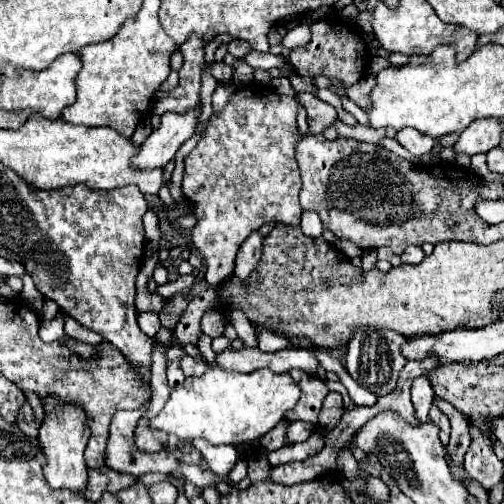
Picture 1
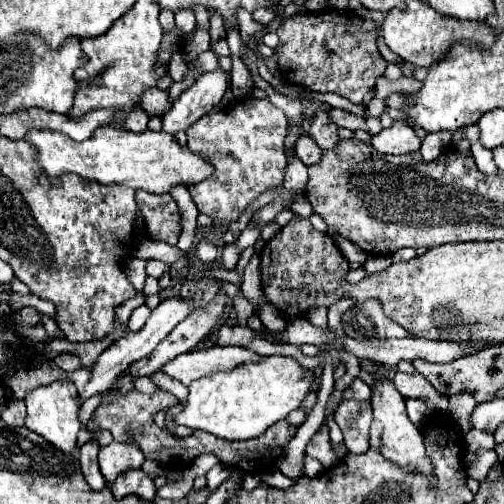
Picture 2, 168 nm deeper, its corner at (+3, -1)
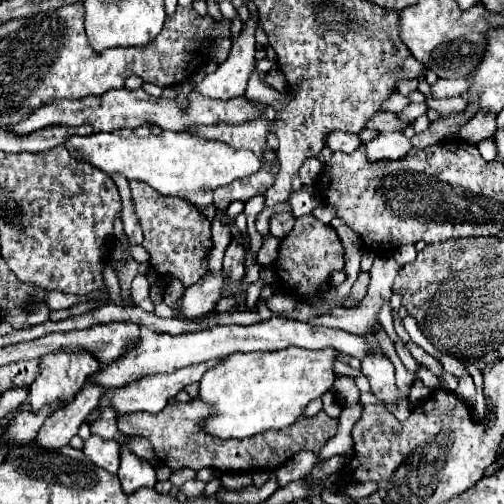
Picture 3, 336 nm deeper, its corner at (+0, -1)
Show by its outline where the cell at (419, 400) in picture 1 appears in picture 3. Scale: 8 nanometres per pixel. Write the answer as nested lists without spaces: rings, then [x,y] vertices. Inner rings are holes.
[[[386,299],[380,313],[378,313],[378,321],[382,323],[382,327],[386,329],[386,333],[390,335],[390,339],[394,341],[396,339],[396,333],[394,333],[394,325],[392,325],[392,307],[390,307],[390,301]]]

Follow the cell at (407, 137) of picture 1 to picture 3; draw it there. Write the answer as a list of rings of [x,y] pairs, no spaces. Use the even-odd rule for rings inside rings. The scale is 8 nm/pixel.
[[[380,133],[376,139],[366,143],[366,157],[370,163],[384,159],[402,159],[412,149],[410,139],[402,133]]]

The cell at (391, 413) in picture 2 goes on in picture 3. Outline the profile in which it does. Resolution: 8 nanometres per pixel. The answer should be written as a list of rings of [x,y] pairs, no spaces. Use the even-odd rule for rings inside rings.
[[[384,353],[366,355],[362,359],[362,373],[368,377],[374,395],[384,403],[396,403],[400,399],[394,383],[394,365]]]

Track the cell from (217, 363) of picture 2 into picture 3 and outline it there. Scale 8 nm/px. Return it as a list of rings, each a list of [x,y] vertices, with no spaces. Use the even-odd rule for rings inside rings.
[[[208,361],[208,363],[196,363],[196,365],[190,365],[190,367],[184,367],[184,369],[178,369],[174,373],[162,373],[162,375],[152,375],[152,377],[144,377],[140,381],[134,381],[126,387],[120,387],[120,389],[108,389],[106,395],[100,399],[100,405],[92,411],[90,419],[86,419],[86,423],[92,423],[94,419],[98,419],[98,411],[102,411],[102,407],[114,407],[116,415],[126,415],[126,413],[136,413],[136,411],[148,411],[148,413],[158,413],[166,407],[166,403],[176,397],[176,393],[180,389],[184,389],[186,385],[190,383],[196,383],[202,379],[206,369],[214,367],[218,361]]]

